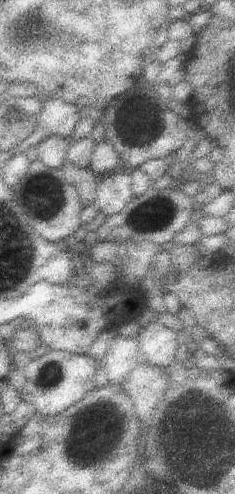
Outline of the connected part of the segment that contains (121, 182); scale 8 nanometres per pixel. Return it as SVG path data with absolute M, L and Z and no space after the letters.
M111 172L98 183L93 204L102 217L107 217L119 213L133 196L130 175Z

